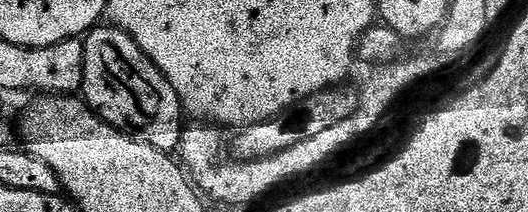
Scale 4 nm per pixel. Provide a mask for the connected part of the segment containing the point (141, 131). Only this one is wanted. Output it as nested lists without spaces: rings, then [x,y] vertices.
[[[98,25],[84,36],[84,102],[105,123],[132,139],[143,141],[160,151],[176,152],[181,145],[183,112],[181,102],[171,89],[171,81],[135,45],[130,35],[112,25]]]

